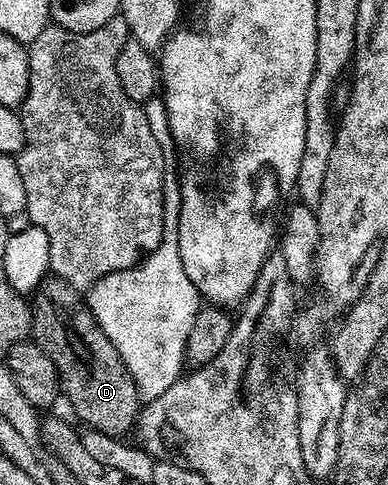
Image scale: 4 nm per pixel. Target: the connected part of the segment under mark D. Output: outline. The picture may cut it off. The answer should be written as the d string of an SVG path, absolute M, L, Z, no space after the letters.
M44 278L31 295L31 339L51 357L59 373L64 398L69 398L74 413L86 423L84 426L121 439L136 428L143 400L135 389L131 373L127 373L127 365L123 365L123 357L119 357L115 345L107 341L103 329L89 311L88 302L77 295L80 295L78 290L67 281Z

